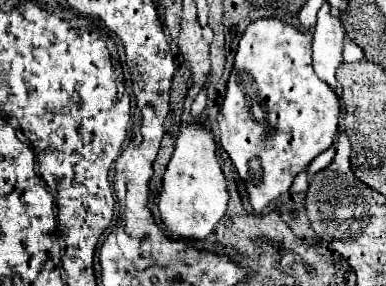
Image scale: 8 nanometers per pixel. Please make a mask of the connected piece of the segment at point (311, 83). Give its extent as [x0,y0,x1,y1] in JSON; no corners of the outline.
[217,18,341,212]

